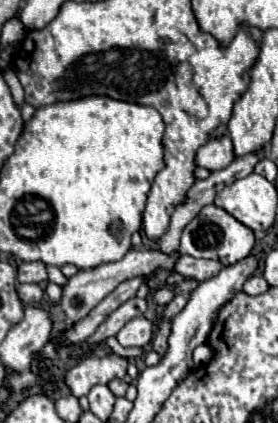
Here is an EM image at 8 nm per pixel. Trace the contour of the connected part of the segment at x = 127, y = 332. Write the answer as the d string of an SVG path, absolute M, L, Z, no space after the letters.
M138 316L138 318L132 318L118 334L118 342L124 346L124 348L132 348L132 346L148 346L150 340L152 340L152 334L154 334L154 326L150 320L146 320L144 316Z

